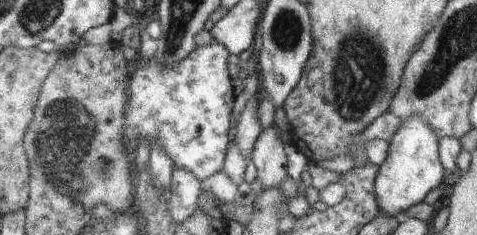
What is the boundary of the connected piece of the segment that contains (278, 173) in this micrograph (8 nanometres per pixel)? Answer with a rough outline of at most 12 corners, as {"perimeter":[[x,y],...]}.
{"perimeter":[[261,129],[253,161],[262,189],[288,176],[278,129]]}

